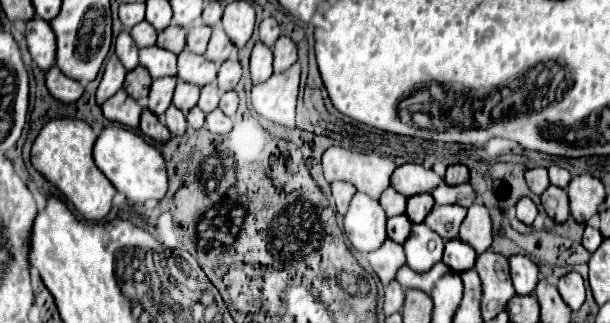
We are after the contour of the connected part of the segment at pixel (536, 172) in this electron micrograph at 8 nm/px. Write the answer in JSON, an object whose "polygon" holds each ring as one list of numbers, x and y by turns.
{"polygon":[[544,167,528,169,524,177,526,177,528,187,530,187,530,189,532,189,532,193,536,193,536,195,542,195,542,193,546,191,546,187,550,185,550,181,548,181,548,173,546,173,546,169,544,169]]}

